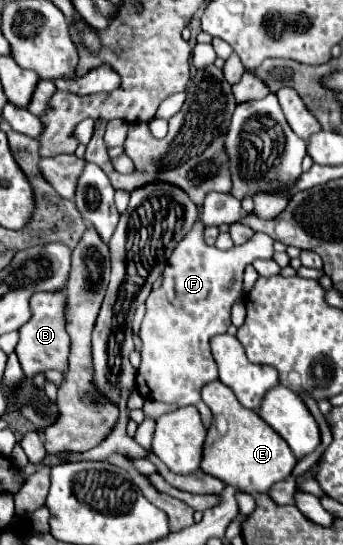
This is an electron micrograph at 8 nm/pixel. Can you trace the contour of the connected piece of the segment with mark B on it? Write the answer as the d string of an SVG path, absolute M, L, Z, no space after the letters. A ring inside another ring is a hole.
M38 291L30 299L32 319L18 329L20 341L16 345L16 355L20 359L22 371L28 379L46 371L60 371L62 375L68 371L68 355L70 355L70 335L66 331L66 291Z

